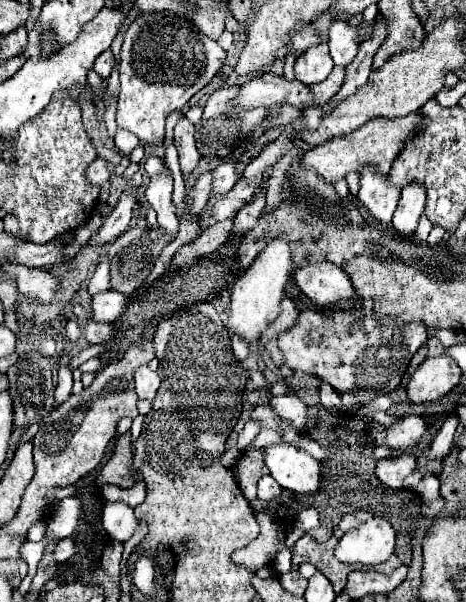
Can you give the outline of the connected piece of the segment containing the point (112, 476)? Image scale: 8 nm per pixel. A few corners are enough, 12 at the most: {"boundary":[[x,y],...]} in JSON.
{"boundary":[[123,433],[97,485],[135,485],[131,433]]}

